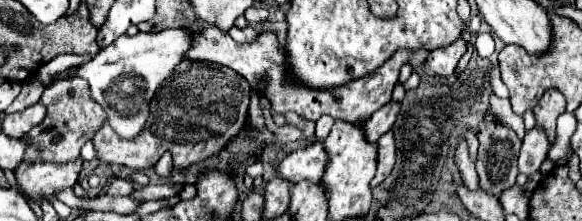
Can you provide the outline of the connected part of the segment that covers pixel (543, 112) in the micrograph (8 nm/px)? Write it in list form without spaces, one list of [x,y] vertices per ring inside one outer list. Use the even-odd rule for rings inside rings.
[[[547,90],[539,104],[533,108],[533,114],[535,114],[535,126],[537,128],[543,128],[543,132],[549,136],[549,144],[555,142],[555,120],[559,114],[565,112],[565,98],[561,92],[557,90]]]

